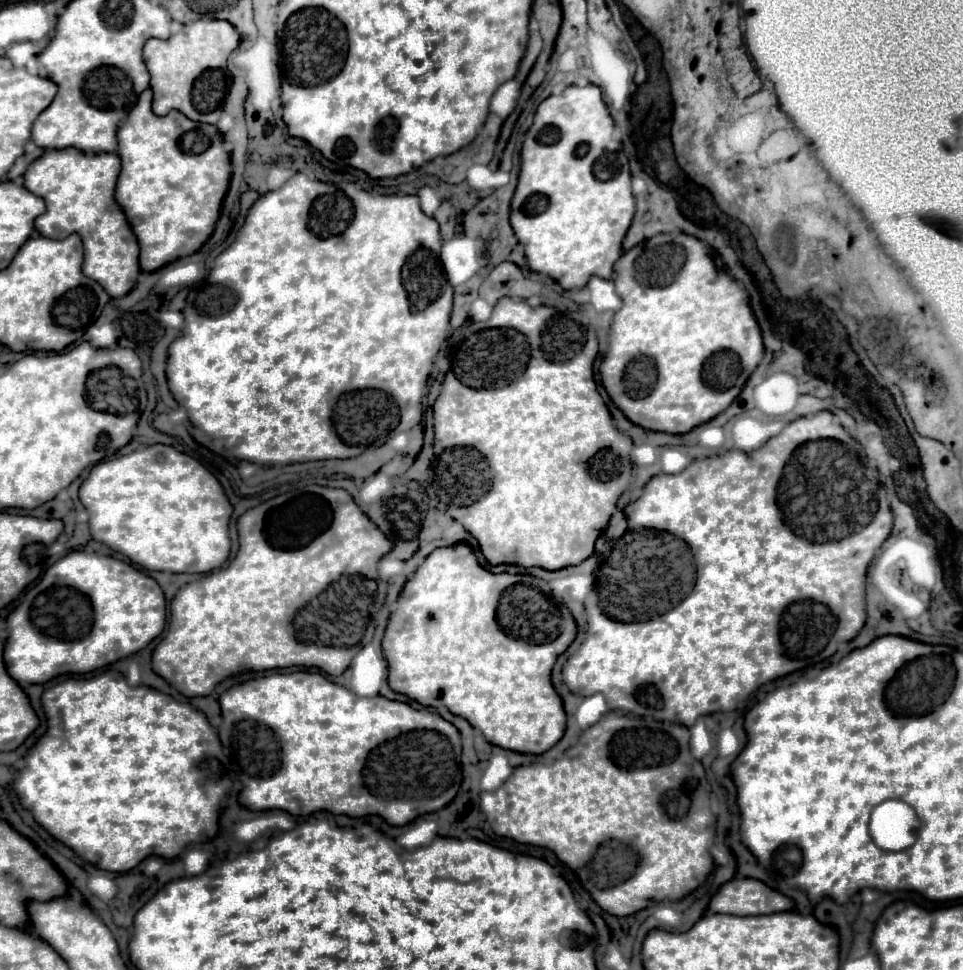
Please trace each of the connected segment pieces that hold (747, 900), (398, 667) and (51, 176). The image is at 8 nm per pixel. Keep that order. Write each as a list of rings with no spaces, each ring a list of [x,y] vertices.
[[[732,878],[720,886],[720,890],[712,896],[708,910],[724,912],[734,916],[750,916],[750,914],[772,914],[782,910],[792,910],[794,904],[784,894],[770,890],[758,880],[752,878]]]
[[[466,544],[436,548],[416,568],[414,576],[406,580],[398,596],[398,606],[390,614],[382,638],[382,652],[388,662],[388,686],[422,706],[446,706],[452,714],[466,718],[474,730],[480,730],[490,744],[504,750],[522,754],[542,754],[550,750],[562,738],[566,728],[564,706],[550,682],[550,672],[556,658],[576,638],[576,624],[566,608],[562,614],[554,606],[552,598],[540,592],[540,604],[536,604],[534,614],[536,620],[532,620],[532,612],[528,610],[526,626],[520,626],[520,630],[514,630],[512,626],[512,636],[506,636],[508,632],[502,632],[496,624],[500,594],[506,586],[530,580],[532,578],[528,574],[514,576],[484,570]]]
[[[76,148],[48,150],[24,172],[24,188],[46,202],[46,212],[34,220],[34,228],[40,236],[56,240],[78,234],[84,244],[84,276],[100,282],[110,298],[128,294],[140,274],[136,236],[114,200],[118,172],[118,154],[86,154]]]

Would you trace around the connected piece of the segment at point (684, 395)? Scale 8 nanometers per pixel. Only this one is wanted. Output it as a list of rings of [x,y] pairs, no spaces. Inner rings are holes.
[[[676,234],[672,242],[666,244],[658,244],[658,246],[646,246],[646,244],[638,244],[632,250],[624,252],[620,256],[620,260],[614,266],[614,286],[616,286],[616,294],[622,298],[622,308],[614,314],[612,326],[610,326],[610,344],[608,344],[608,352],[600,364],[600,376],[602,376],[602,386],[606,388],[608,396],[612,398],[612,402],[624,412],[626,418],[630,418],[630,422],[634,422],[636,426],[642,426],[646,430],[654,430],[654,432],[668,432],[668,434],[686,434],[692,428],[712,420],[714,416],[718,416],[720,412],[724,412],[732,400],[740,394],[742,386],[746,384],[746,380],[750,378],[750,374],[754,372],[754,368],[760,364],[762,356],[764,356],[764,344],[762,344],[762,336],[760,336],[760,328],[756,324],[756,318],[748,306],[746,300],[746,292],[742,288],[742,284],[738,284],[736,280],[730,278],[728,272],[724,272],[722,268],[718,268],[712,260],[712,252],[708,250],[708,244],[688,236],[688,234]]]

